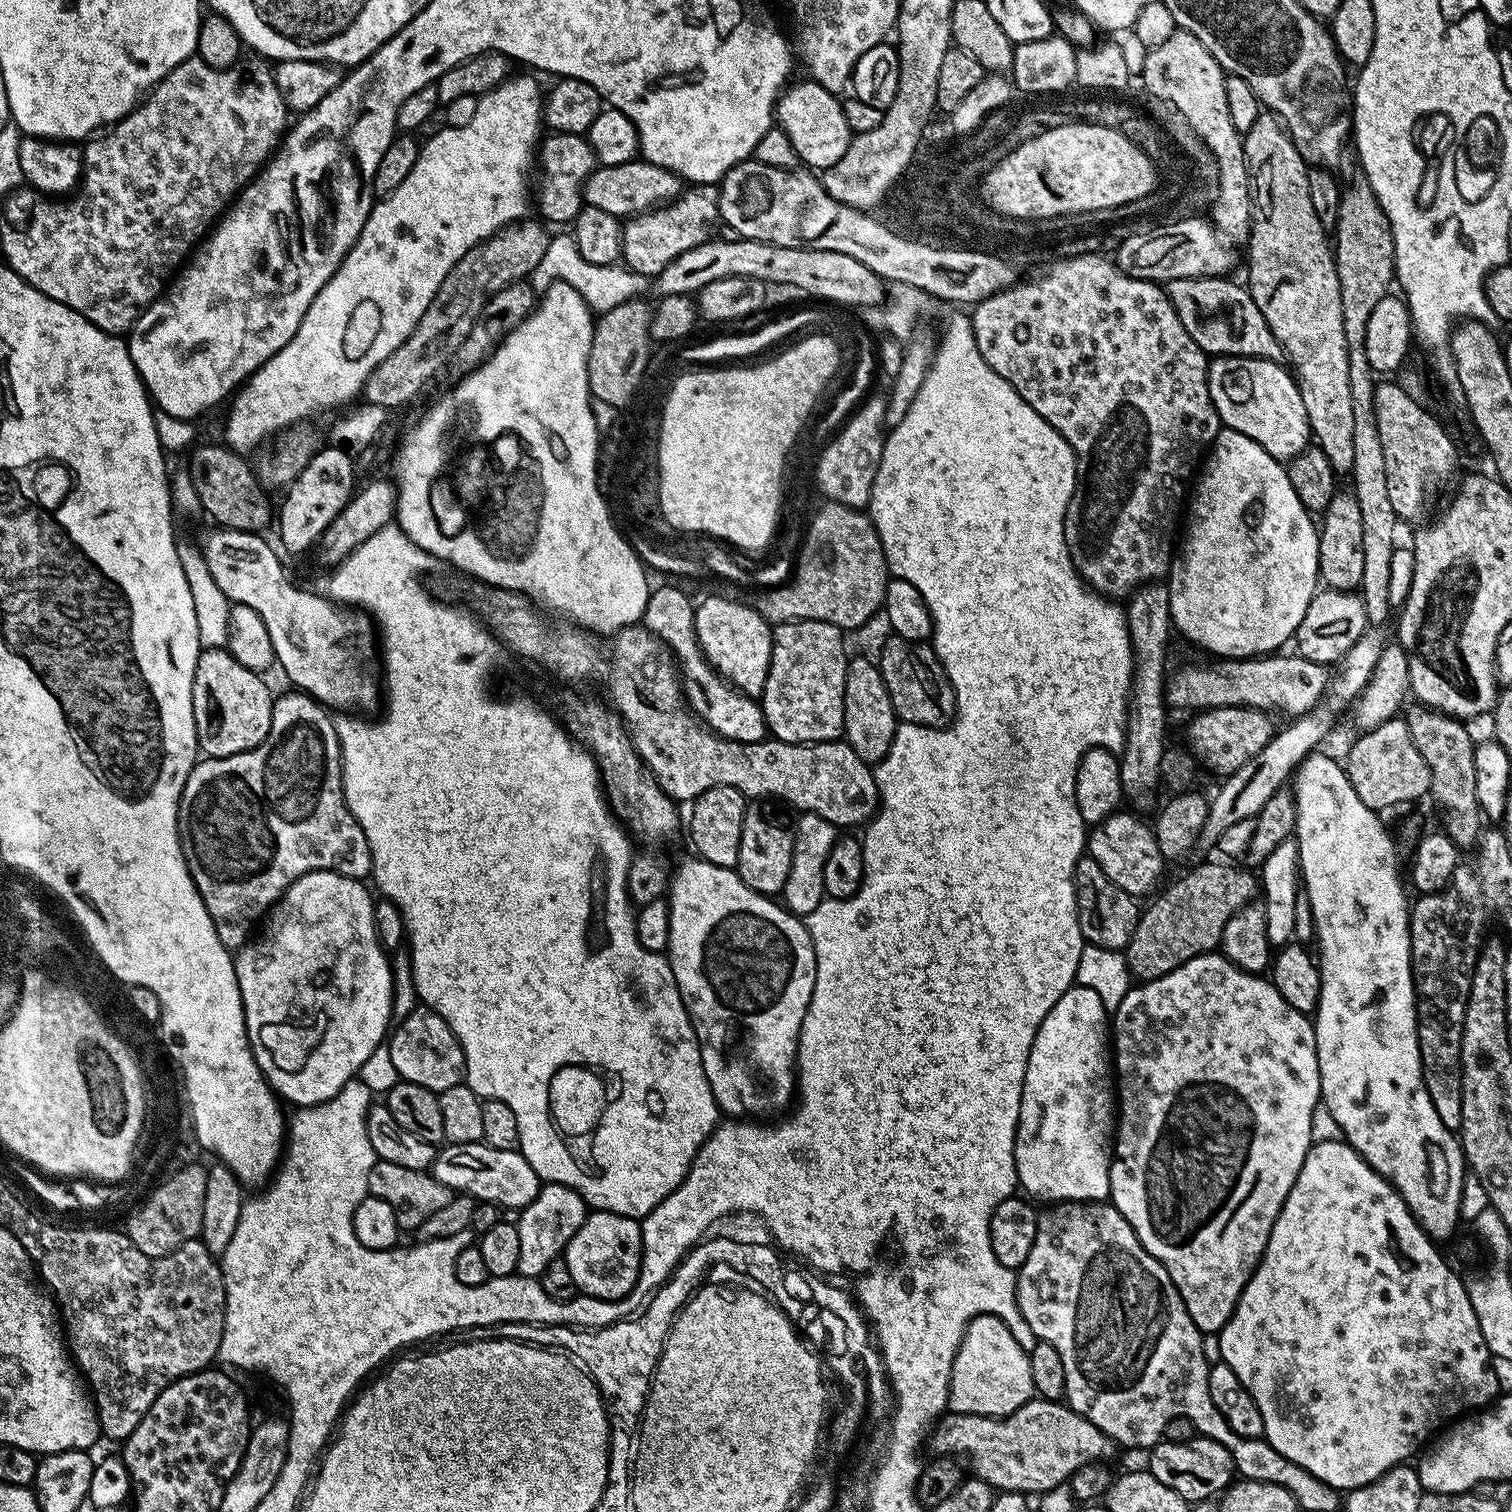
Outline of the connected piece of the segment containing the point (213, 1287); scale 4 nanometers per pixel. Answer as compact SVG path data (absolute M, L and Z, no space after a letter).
M44 1228L37 1236L21 1235L20 1241L34 1261L39 1279L46 1285L62 1313L62 1324L70 1341L71 1355L94 1397L94 1411L100 1417L100 1430L105 1437L109 1436L117 1442L127 1440L164 1387L190 1375L191 1372L204 1371L216 1360L216 1351L224 1333L224 1273L222 1270L214 1270L214 1260L206 1260L206 1254L202 1258L192 1256L192 1252L188 1254L187 1246L181 1244L175 1252L153 1258L142 1254L142 1250L138 1250L138 1246L134 1246L134 1242L130 1242L130 1238L123 1231L115 1232L112 1228Z

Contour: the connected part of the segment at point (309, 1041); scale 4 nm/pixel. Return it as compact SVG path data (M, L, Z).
M301 871L300 875L293 879L292 885L285 888L280 899L271 905L266 919L263 921L264 933L260 941L249 942L235 953L236 981L240 987L240 997L244 1007L244 1021L248 1027L248 1044L252 1047L254 1058L262 1070L262 1074L268 1079L268 1085L272 1091L280 1097L281 1101L292 1103L292 1106L307 1106L309 1104L321 1104L346 1082L350 1082L359 1073L362 1062L374 1054L378 1045L385 1043L390 1032L390 1021L392 1019L392 965L389 953L384 951L380 940L376 936L374 926L374 896L371 891L367 892L356 880L343 876L340 872L308 872Z

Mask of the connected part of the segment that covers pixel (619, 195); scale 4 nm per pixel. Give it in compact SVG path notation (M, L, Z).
M637 158L622 162L622 166L597 166L584 183L584 202L606 210L621 218L639 216L666 204L671 204L682 191L682 181L665 168L654 166L649 160Z

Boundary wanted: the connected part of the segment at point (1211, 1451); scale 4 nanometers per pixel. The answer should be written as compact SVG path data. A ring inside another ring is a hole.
M1197 1435L1196 1439L1190 1442L1164 1440L1155 1444L1147 1456L1147 1471L1152 1472L1154 1478L1162 1482L1162 1486L1170 1486L1174 1494L1189 1502L1211 1501L1219 1497L1234 1480L1234 1465L1228 1448L1217 1440L1209 1440L1206 1436Z

